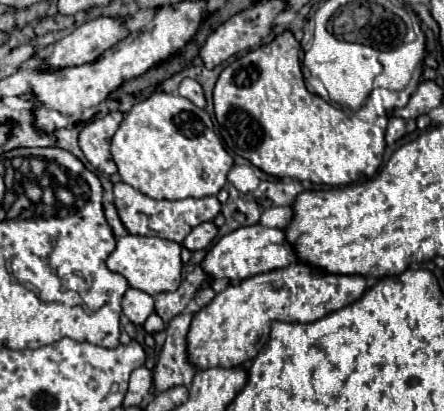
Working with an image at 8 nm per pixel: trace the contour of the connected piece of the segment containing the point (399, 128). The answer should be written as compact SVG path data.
M391 117L387 131L385 131L385 141L389 147L393 147L405 133L415 131L415 121L413 119L399 119L399 117Z

